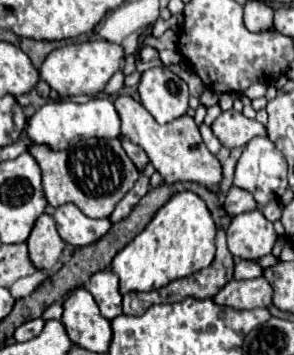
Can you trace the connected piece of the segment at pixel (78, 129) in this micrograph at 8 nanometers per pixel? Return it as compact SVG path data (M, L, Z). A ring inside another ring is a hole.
M96 96L86 104L49 100L34 112L34 116L28 118L26 136L32 140L32 144L44 144L52 150L66 150L68 146L74 146L78 140L84 140L84 138L118 138L120 116L112 100L106 96L104 98Z

